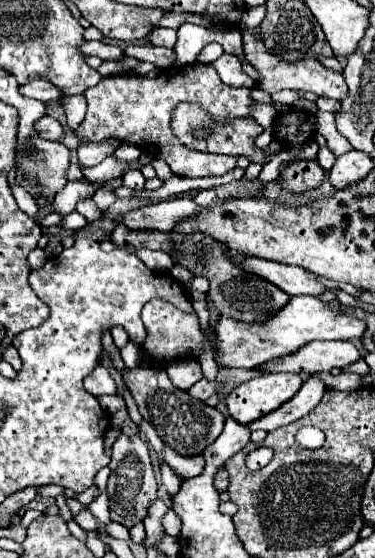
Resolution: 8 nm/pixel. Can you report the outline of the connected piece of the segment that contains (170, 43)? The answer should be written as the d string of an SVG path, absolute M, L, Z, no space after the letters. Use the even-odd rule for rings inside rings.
M159 27L159 29L153 29L147 39L153 45L157 45L157 47L169 47L169 49L173 49L175 47L175 41L177 41L177 31L175 29Z

